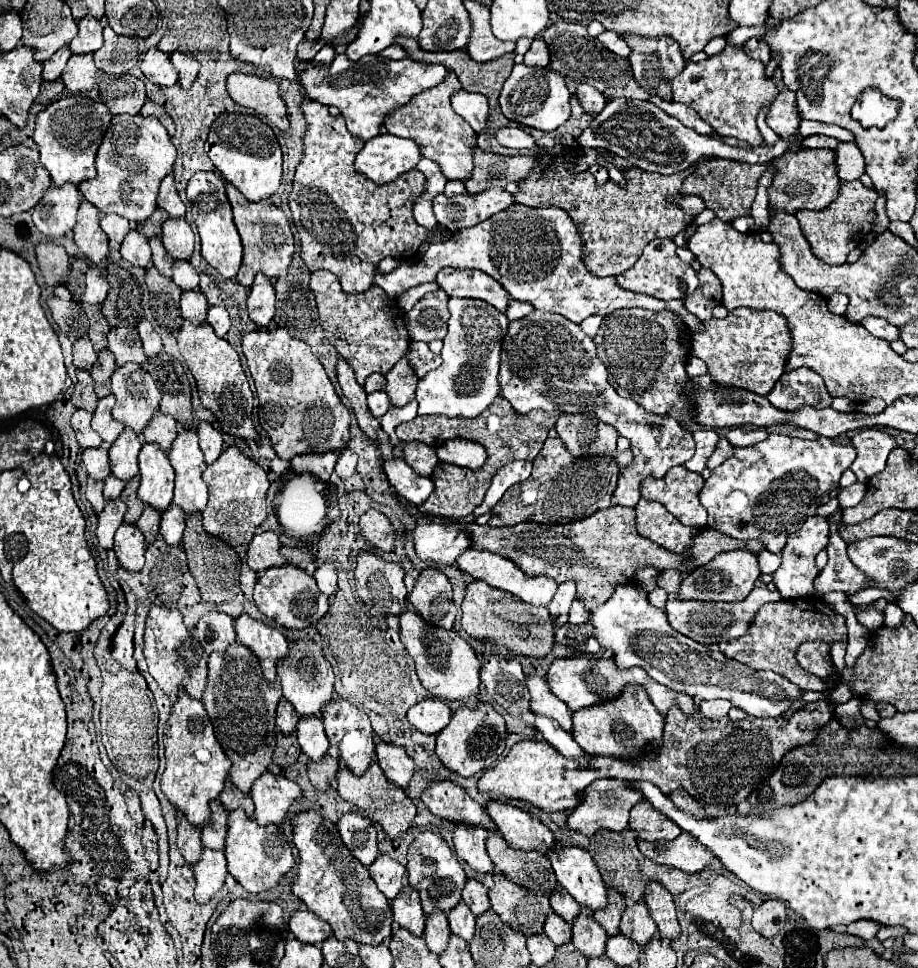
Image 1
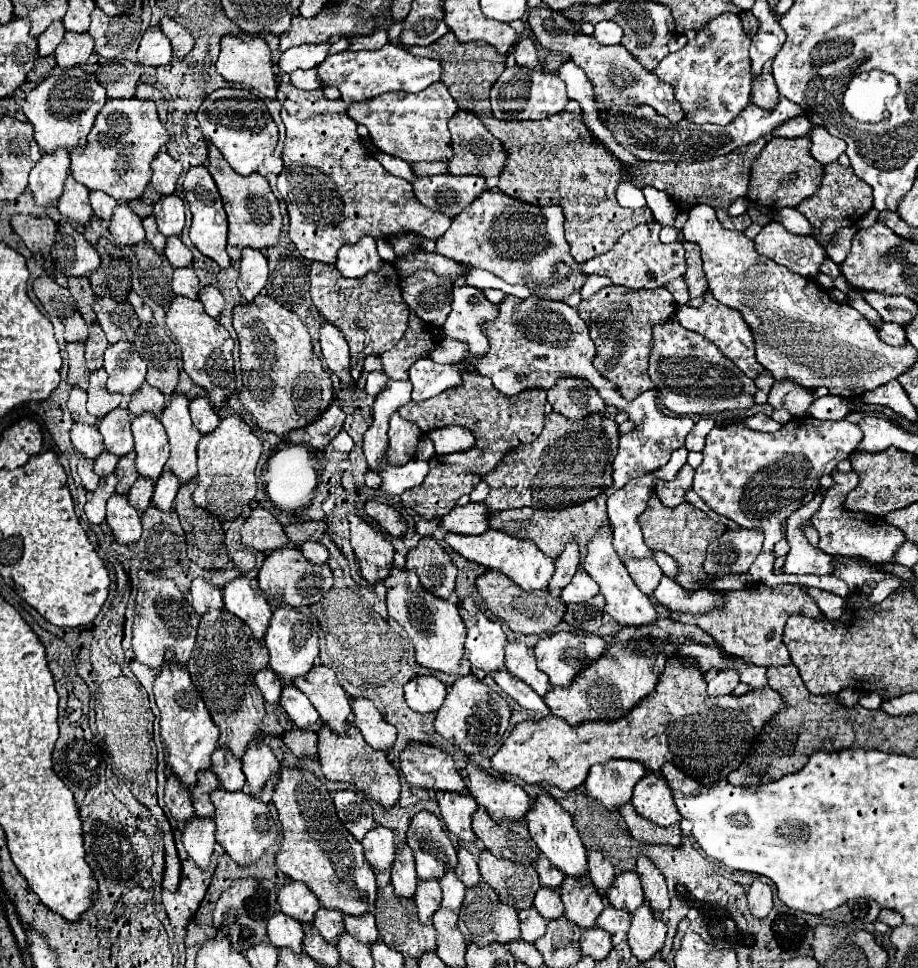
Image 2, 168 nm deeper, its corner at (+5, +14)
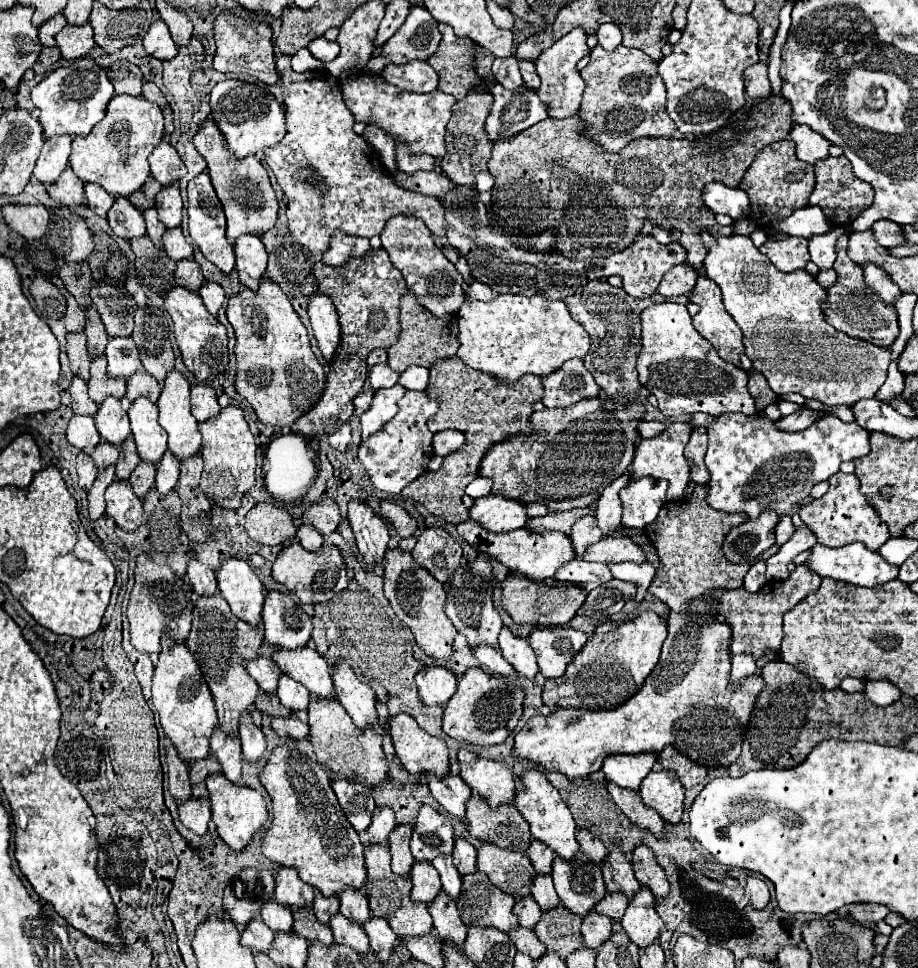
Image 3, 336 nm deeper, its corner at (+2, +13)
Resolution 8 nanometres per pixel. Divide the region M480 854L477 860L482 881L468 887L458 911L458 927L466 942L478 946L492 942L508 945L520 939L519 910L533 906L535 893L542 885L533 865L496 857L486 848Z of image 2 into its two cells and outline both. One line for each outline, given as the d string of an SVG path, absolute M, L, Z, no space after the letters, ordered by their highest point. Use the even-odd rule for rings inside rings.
M486 848L480 854L477 860L481 879L494 889L502 902L518 912L533 906L535 893L542 886L533 865L496 857Z
M483 880L473 887L468 887L458 911L458 927L466 942L478 946L489 945L492 942L508 945L510 941L520 939L518 911L512 905L502 902L494 889Z

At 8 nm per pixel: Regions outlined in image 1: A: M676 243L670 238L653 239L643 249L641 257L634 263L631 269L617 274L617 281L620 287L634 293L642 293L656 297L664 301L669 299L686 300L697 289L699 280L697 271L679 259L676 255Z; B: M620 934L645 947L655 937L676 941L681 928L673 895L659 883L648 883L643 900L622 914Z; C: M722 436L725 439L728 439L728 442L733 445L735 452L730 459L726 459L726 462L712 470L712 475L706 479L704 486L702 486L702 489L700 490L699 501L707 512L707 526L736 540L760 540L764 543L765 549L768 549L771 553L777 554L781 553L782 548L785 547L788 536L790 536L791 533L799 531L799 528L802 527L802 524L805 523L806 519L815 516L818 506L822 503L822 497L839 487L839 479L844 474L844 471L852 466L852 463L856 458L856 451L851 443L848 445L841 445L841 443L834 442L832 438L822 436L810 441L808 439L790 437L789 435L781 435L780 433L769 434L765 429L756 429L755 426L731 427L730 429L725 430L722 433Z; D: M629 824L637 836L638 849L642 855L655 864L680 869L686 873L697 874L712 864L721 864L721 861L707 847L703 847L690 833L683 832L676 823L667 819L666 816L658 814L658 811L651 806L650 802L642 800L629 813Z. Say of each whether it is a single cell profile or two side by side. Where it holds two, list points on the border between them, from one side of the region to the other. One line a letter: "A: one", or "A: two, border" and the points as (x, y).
A: one
B: two, border (643, 899), (656, 925), (657, 935)
C: two, border (769, 434), (754, 444), (737, 446), (735, 448)
D: two, border (682, 832), (673, 839), (660, 839), (657, 841), (637, 840)

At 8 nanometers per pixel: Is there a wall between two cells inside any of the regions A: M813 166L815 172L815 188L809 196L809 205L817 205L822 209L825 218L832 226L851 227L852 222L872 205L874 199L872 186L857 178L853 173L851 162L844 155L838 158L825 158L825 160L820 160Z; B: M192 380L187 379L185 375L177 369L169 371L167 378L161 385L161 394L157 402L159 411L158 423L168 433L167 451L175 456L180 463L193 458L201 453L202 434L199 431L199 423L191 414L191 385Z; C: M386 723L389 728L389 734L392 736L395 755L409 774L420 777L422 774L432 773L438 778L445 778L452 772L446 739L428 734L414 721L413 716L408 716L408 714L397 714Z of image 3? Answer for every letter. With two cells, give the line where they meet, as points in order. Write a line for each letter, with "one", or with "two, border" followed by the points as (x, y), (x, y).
A: one
B: one
C: one

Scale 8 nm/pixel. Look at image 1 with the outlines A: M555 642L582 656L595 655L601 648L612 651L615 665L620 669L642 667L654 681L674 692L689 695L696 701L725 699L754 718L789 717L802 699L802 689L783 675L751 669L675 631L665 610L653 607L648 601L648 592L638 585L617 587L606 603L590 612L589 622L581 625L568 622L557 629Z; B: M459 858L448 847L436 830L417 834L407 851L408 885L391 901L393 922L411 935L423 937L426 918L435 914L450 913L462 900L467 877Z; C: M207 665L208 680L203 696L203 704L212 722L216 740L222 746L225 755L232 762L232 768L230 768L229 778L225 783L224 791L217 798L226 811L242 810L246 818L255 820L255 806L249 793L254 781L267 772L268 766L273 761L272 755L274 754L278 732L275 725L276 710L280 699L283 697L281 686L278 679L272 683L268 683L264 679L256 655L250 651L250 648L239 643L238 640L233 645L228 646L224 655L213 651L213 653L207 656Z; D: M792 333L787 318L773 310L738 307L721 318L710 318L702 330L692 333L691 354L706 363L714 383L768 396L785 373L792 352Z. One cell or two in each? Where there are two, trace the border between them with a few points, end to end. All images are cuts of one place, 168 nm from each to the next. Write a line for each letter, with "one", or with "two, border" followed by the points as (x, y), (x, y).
A: two, border (590, 622), (593, 637), (601, 647)
B: two, border (408, 885), (418, 893), (418, 901), (422, 912), (427, 917)
C: two, border (227, 779), (238, 789), (248, 795)
D: one

